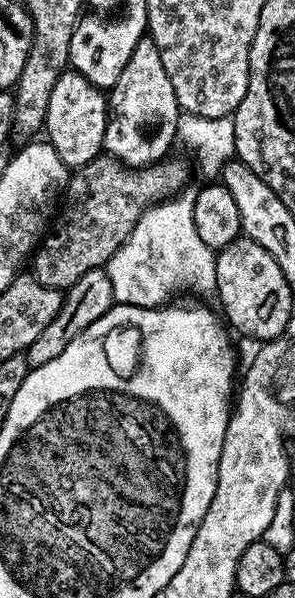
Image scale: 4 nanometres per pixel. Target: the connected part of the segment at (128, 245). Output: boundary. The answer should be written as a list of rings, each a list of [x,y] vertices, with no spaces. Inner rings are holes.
[[[191,188],[184,189],[182,192],[175,195],[170,200],[155,203],[154,206],[149,207],[147,211],[141,216],[141,220],[137,220],[137,224],[133,228],[133,232],[125,240],[125,244],[121,244],[121,248],[117,248],[117,252],[106,264],[107,275],[113,284],[116,295],[121,296],[122,305],[125,306],[145,306],[148,308],[158,308],[168,301],[167,298],[174,290],[179,290],[182,286],[188,286],[191,290],[196,290],[199,294],[215,294],[215,285],[217,284],[217,268],[215,267],[216,251],[209,248],[209,244],[205,244],[205,240],[201,240],[201,236],[197,236],[197,224],[193,224],[193,208],[195,207],[196,191]]]

